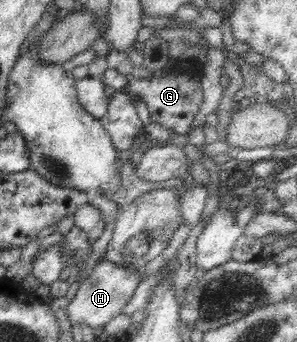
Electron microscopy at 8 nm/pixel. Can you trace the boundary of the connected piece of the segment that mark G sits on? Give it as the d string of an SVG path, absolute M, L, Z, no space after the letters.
M192 57L171 58L175 65L164 75L157 75L154 79L130 79L121 93L129 96L130 100L136 104L143 101L149 109L151 120L159 125L164 125L173 129L175 133L187 133L190 131L189 125L201 107L203 102L203 91L201 70L204 65L201 60Z

